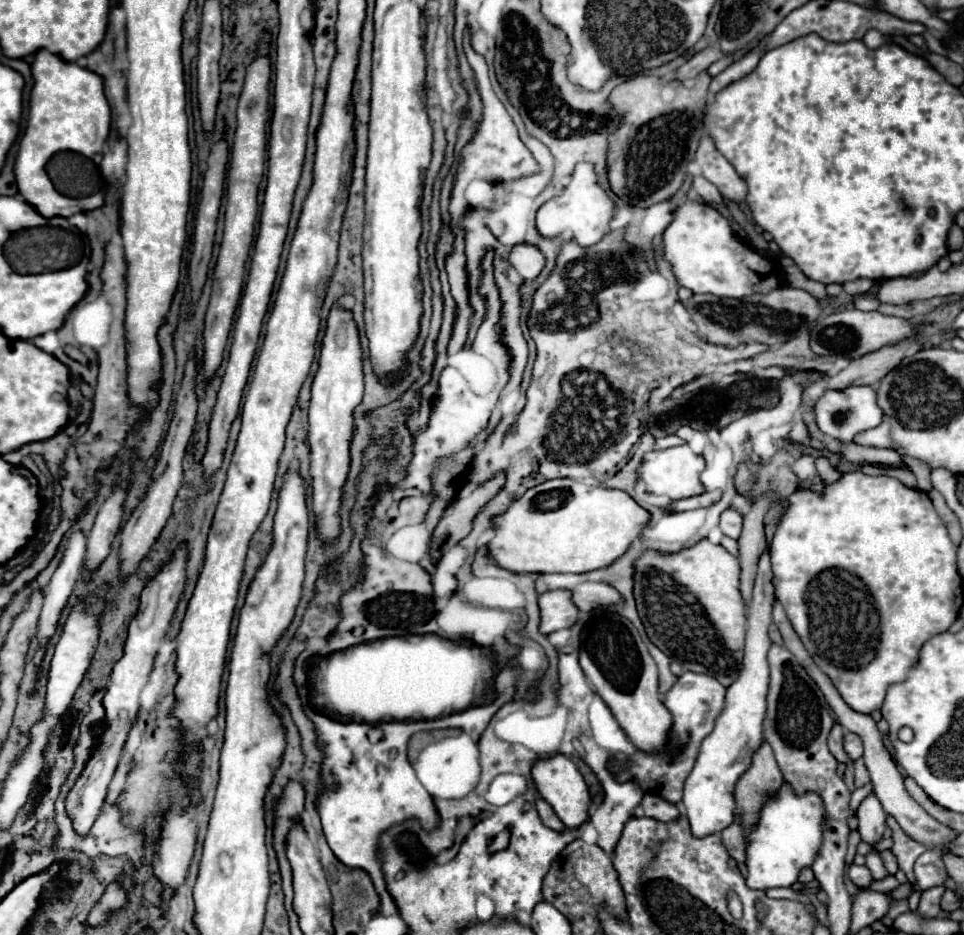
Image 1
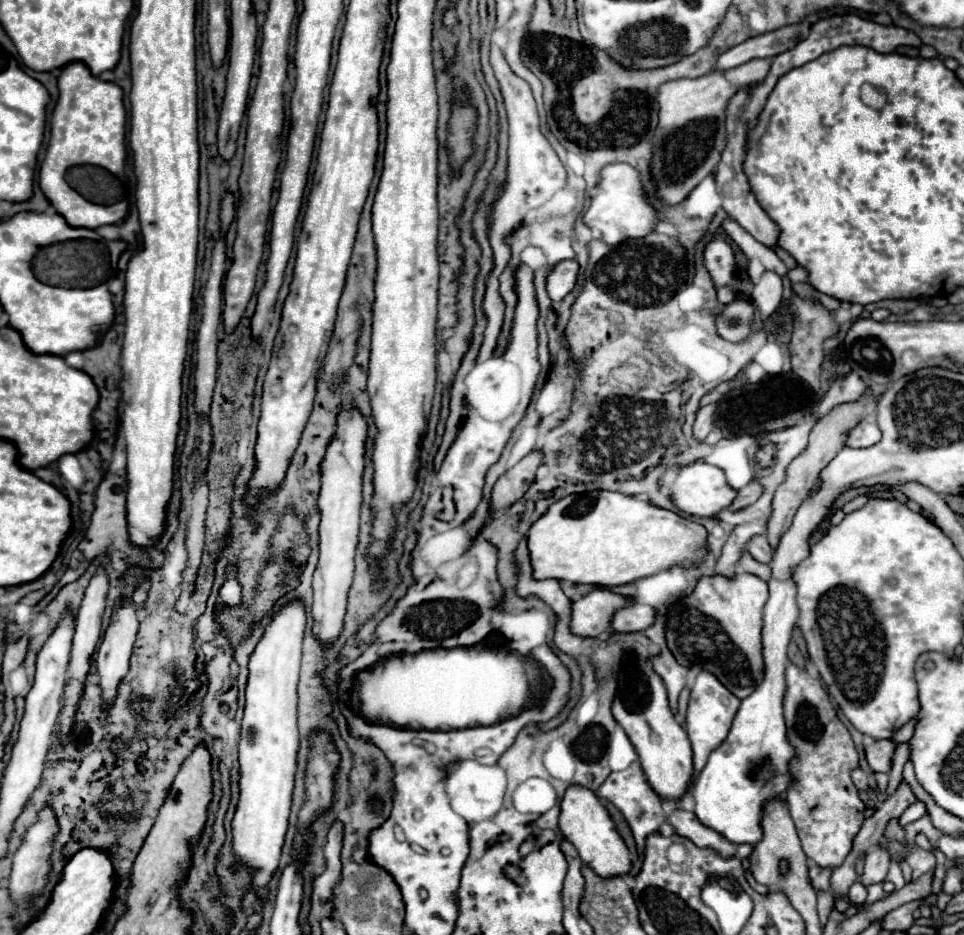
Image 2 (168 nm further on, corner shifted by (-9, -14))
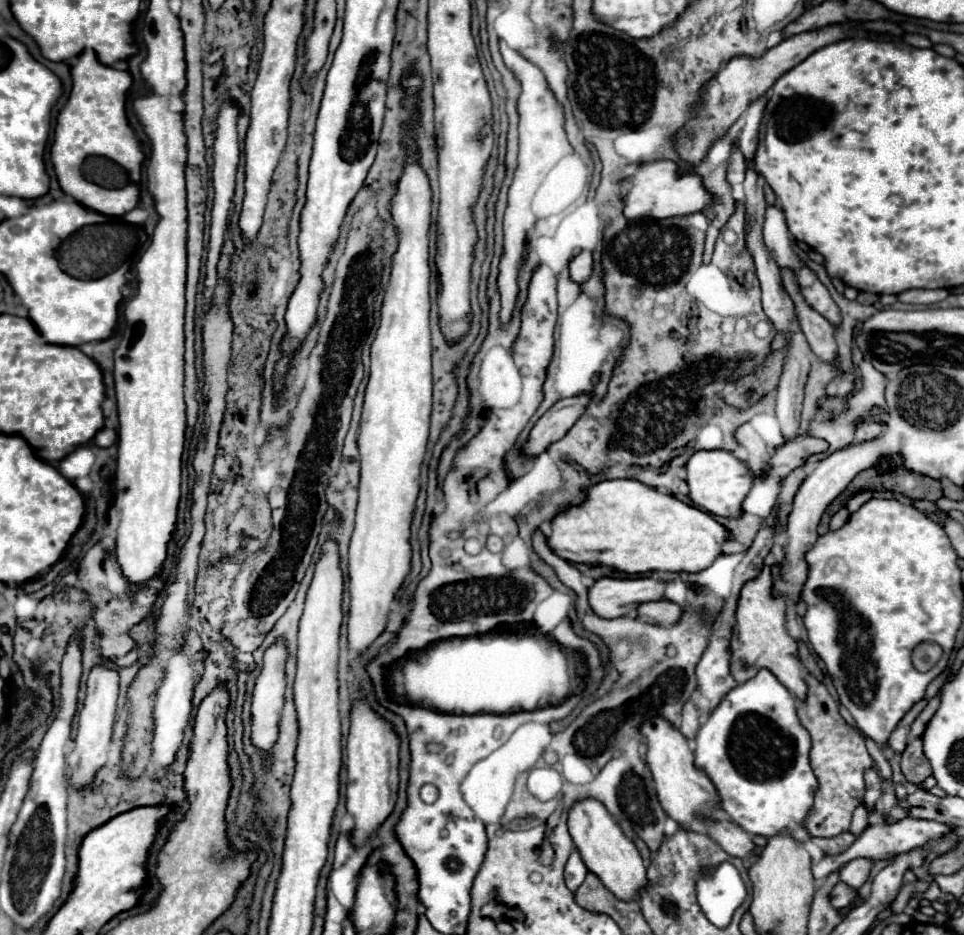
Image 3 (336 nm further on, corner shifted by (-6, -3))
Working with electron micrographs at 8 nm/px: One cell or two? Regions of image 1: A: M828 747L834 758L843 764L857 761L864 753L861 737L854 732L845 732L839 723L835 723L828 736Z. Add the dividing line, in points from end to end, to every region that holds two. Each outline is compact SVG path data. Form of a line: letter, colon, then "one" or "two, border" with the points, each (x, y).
A: two, border (845, 732), (843, 734), (843, 749), (853, 761)

